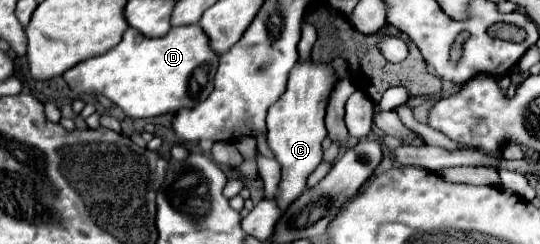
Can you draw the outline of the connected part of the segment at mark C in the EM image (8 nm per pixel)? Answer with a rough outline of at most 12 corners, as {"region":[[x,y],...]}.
{"region":[[296,63],[268,111],[282,211],[322,161],[330,63]]}

